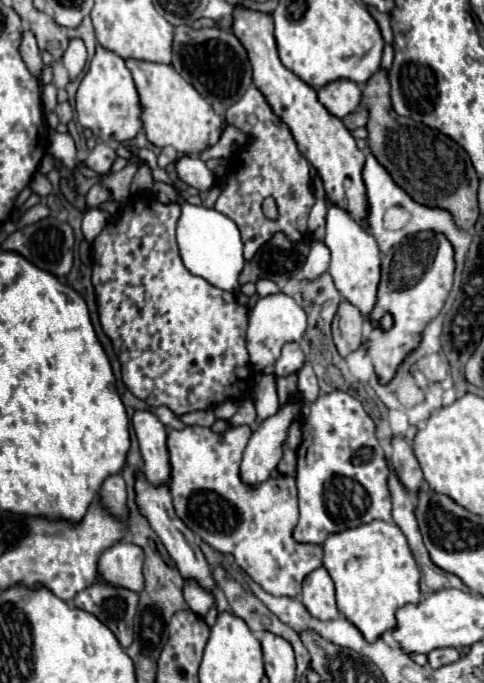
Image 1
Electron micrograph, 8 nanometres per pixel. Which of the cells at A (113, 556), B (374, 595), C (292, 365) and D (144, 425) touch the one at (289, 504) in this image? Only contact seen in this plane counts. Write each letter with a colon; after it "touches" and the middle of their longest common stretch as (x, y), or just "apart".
A: apart
B: touches (322, 555)
C: apart
D: touches (167, 455)

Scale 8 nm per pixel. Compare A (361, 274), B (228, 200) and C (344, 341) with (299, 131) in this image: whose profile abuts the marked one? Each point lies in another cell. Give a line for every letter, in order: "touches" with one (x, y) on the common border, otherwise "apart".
A: touches (346, 209)
B: touches (285, 124)
C: apart

